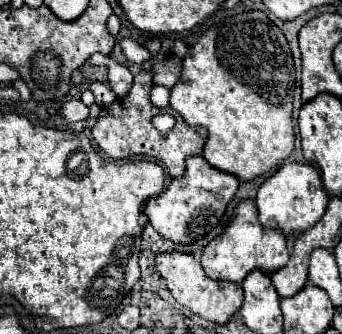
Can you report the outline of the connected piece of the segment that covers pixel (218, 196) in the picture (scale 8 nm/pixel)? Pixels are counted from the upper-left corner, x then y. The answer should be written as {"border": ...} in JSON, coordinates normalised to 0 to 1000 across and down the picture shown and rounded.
{"border":[[[558,467],[541,485],[541,521],[529,533],[506,533],[477,581],[465,581],[459,593],[436,593],[418,617],[418,635],[436,671],[477,713],[518,731],[564,731],[564,719],[594,713],[640,671],[693,563],[699,539],[681,521],[611,497],[611,485],[594,467]]]}

